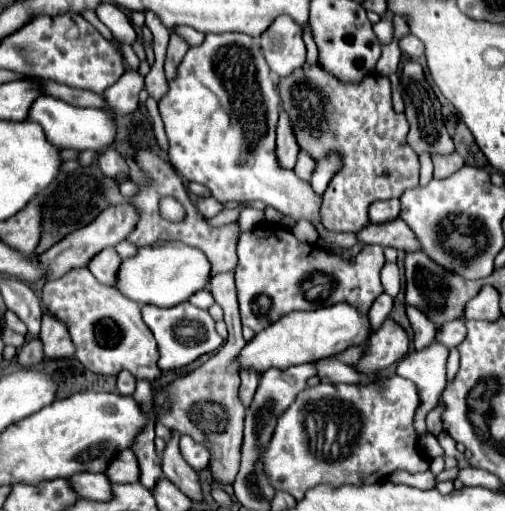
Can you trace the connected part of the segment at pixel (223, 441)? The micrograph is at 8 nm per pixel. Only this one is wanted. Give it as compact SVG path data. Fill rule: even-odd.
M230 270L224 274L216 274L210 280L210 292L224 310L228 338L224 346L214 354L214 358L210 358L202 366L194 368L192 372L164 386L162 392L166 394L166 404L164 406L158 404L154 396L154 410L156 410L156 420L160 424L164 424L166 428L178 430L180 434L192 436L196 442L202 442L210 450L210 470L216 480L232 482L240 466L240 446L242 446L242 426L244 426L244 406L238 400L240 378L238 378L234 356L238 356L246 344L246 340L242 338L234 272Z

